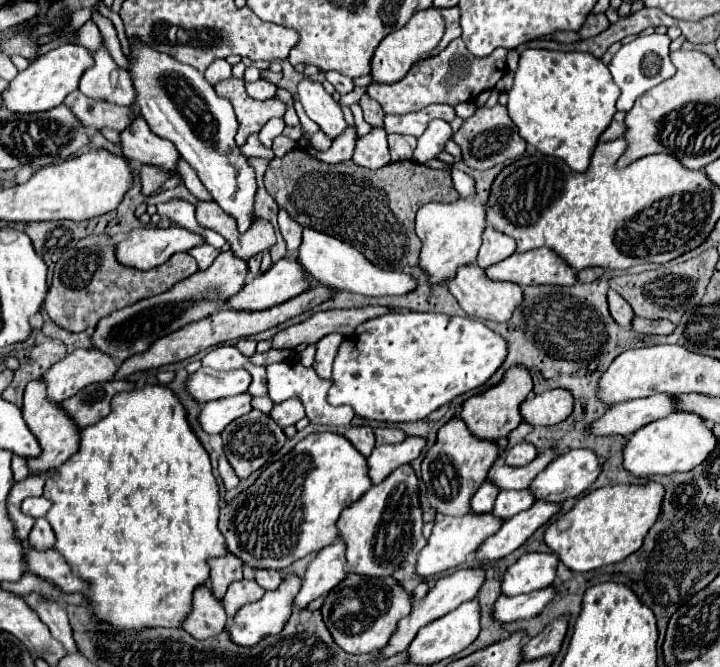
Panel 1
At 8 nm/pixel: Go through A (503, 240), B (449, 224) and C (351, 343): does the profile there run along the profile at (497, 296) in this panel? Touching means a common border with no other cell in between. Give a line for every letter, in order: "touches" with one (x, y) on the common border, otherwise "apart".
A: touches (479, 266)
B: touches (456, 270)
C: touches (477, 319)

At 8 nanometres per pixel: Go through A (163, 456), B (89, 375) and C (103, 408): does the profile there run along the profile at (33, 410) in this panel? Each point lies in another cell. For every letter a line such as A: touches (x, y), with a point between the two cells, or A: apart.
A: touches (74, 453)
B: touches (46, 393)
C: touches (69, 416)

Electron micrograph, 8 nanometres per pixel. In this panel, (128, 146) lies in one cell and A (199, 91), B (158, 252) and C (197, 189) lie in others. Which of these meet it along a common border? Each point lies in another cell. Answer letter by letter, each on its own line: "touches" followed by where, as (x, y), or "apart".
A: touches (159, 136)
B: apart
C: touches (177, 166)

